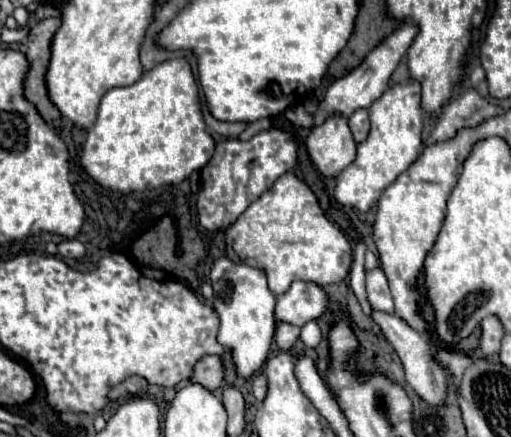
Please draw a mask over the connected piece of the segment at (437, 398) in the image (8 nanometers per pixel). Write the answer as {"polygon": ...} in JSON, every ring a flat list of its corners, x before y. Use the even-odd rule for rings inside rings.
{"polygon":[[372,310,372,322,380,326,382,334,386,336,386,340,398,352,398,356,400,356,400,360,404,364,404,370,406,370,406,380,416,390,416,394,420,398,424,398,428,404,442,404,446,400,448,374,446,374,446,370,440,364,434,362,434,358,432,358,432,344,428,344,428,336,426,334,418,334,416,330,412,330,402,318,398,318,394,314,380,312,380,310]]}

